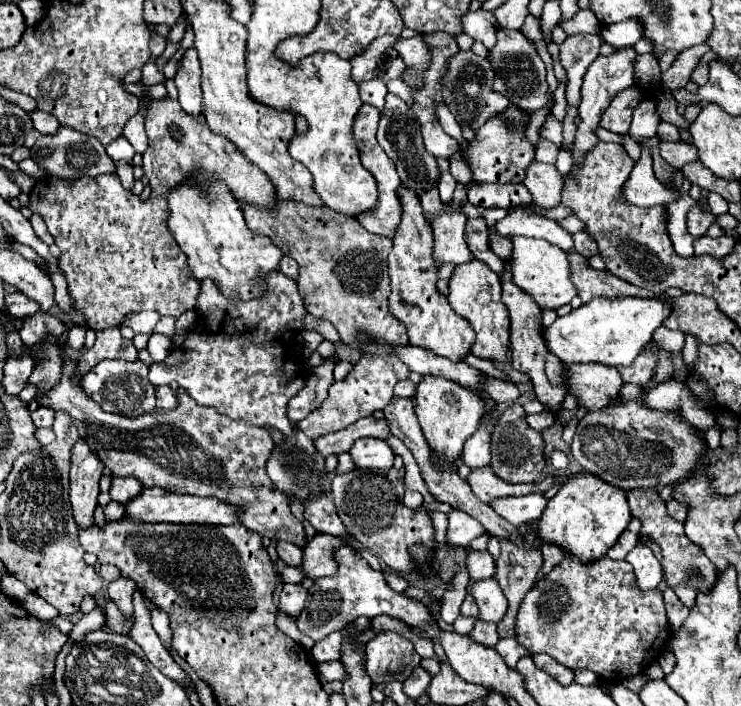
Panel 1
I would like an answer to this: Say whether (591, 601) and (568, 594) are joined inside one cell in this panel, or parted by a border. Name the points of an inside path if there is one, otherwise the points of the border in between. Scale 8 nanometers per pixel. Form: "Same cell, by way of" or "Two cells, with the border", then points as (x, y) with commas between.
Same cell, by way of (579, 596)

